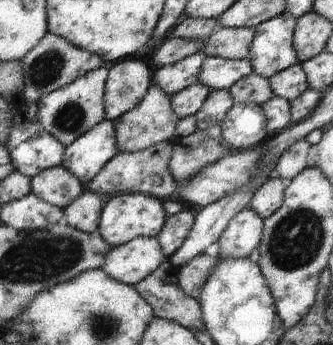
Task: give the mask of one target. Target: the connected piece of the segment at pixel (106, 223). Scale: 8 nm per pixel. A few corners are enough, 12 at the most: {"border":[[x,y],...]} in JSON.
{"border":[[141,193],[114,196],[98,233],[111,248],[156,238],[163,201]]}

